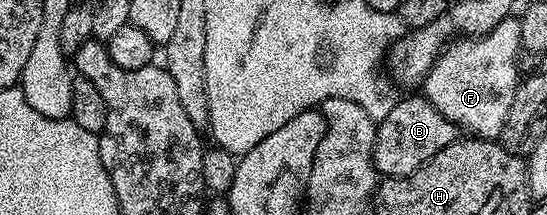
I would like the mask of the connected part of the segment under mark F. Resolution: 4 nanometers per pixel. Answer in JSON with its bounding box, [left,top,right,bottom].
[421,17,521,140]

